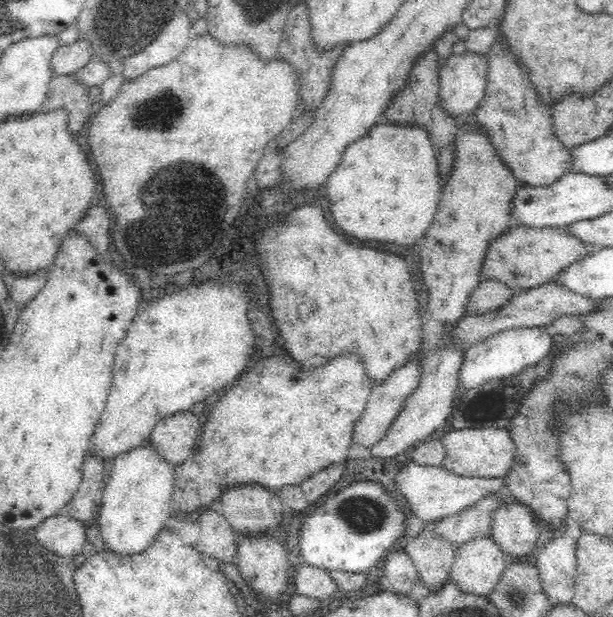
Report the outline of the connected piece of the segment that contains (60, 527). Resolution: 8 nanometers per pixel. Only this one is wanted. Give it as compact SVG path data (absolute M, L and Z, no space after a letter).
M63 512L38 525L33 532L34 538L55 555L80 559L88 526L82 519Z

